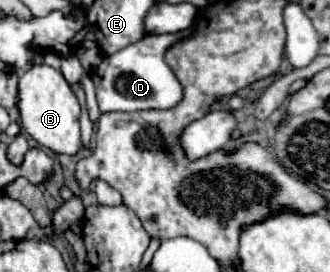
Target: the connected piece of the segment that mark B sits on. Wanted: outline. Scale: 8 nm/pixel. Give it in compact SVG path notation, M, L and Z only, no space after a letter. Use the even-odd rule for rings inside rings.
M34 65L30 71L20 75L18 83L18 111L22 117L22 127L26 133L38 141L40 145L48 147L56 155L76 155L82 147L80 141L80 103L70 87L70 83L62 77L58 69L52 69L48 65Z

